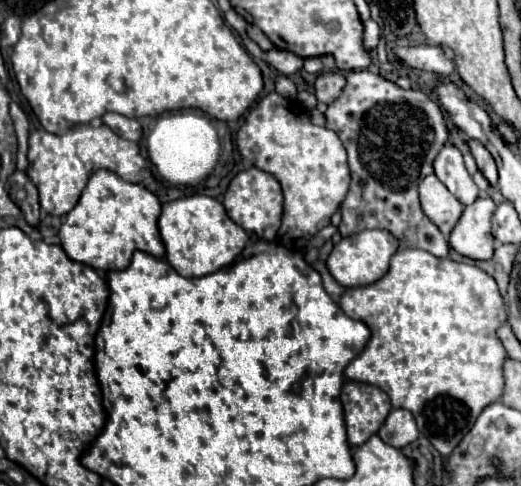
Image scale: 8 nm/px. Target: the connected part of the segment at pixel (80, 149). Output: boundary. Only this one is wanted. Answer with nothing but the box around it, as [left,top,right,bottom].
[26,124,150,216]

